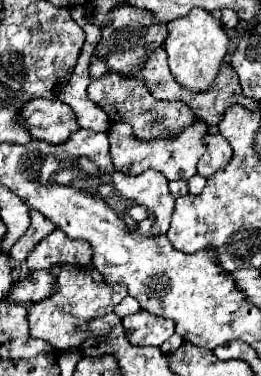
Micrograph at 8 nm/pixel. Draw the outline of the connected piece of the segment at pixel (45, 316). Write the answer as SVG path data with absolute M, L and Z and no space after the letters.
M52 265L50 273L56 273L56 289L52 297L32 303L28 309L30 335L48 341L58 351L80 349L88 339L88 323L108 315L128 291L124 285L108 285L106 281L92 281L92 275L82 265Z

